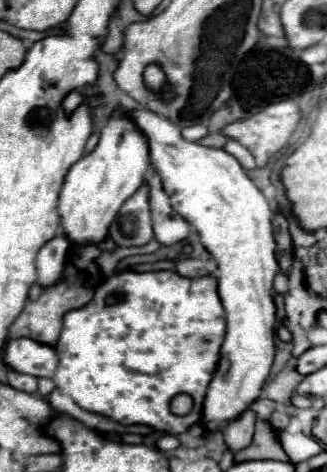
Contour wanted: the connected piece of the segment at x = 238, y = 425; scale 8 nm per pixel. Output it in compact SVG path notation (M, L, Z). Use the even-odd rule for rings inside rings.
M245 410L239 418L225 422L223 434L225 434L225 442L227 442L229 450L239 452L239 450L247 448L251 444L253 430L255 430L255 412L253 410Z

